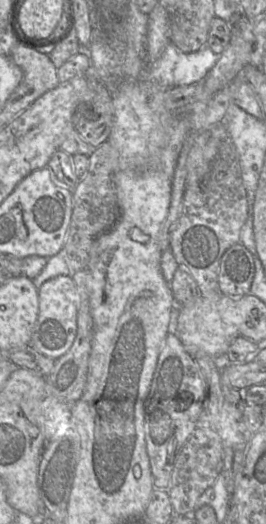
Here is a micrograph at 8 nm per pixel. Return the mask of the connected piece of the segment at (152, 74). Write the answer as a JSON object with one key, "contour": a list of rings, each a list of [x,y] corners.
{"contour":[[[170,42],[158,60],[149,65],[146,64],[147,75],[137,81],[150,82],[164,89],[202,82],[218,58],[219,55],[214,53],[207,44],[196,52],[184,53]]]}

